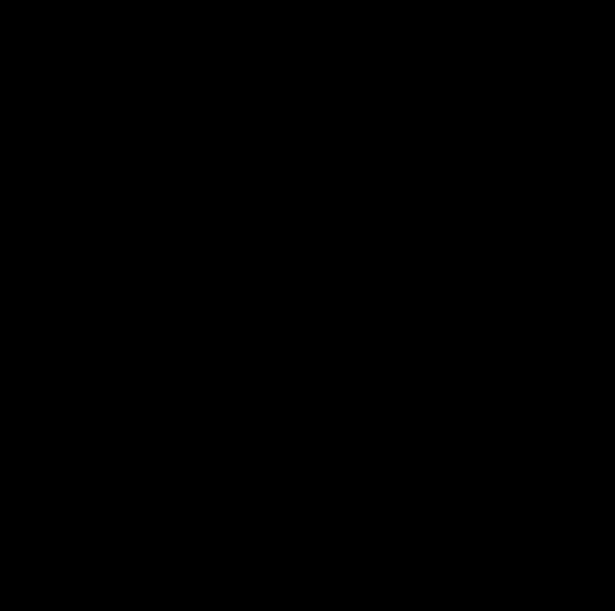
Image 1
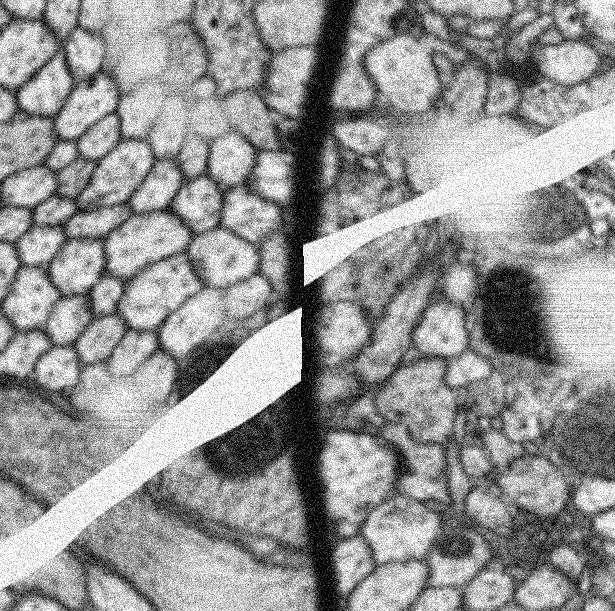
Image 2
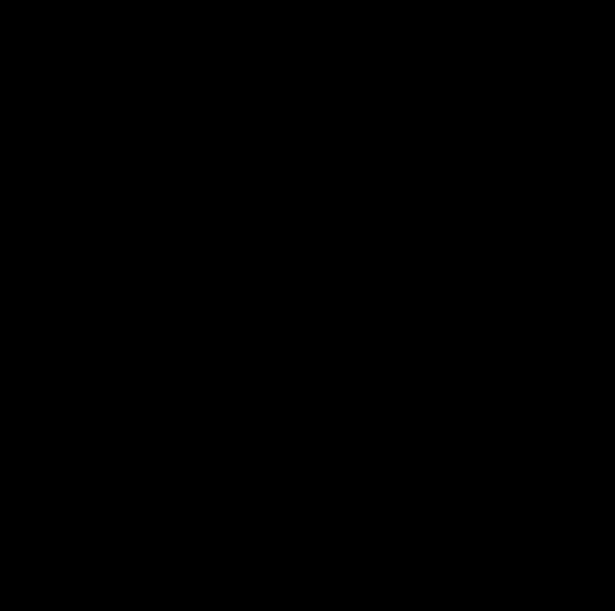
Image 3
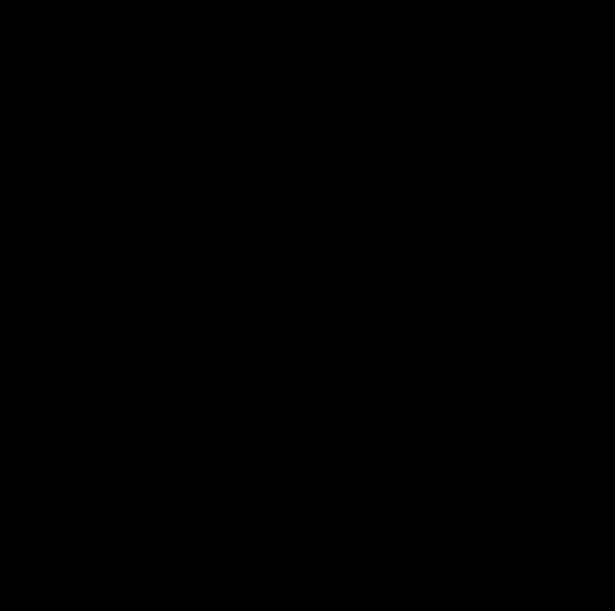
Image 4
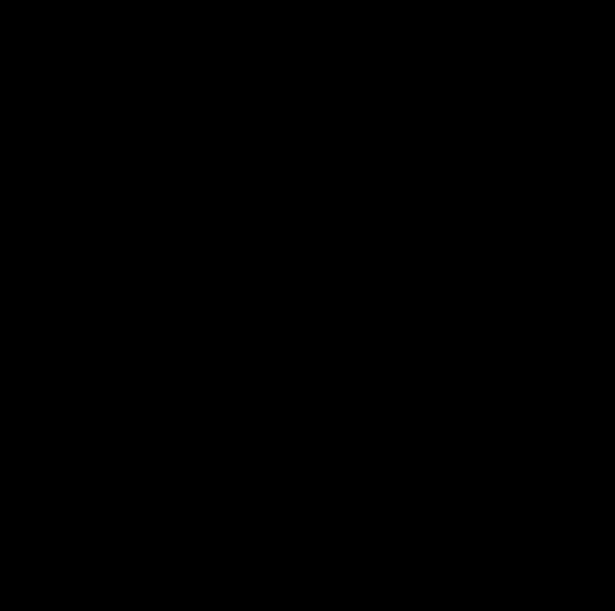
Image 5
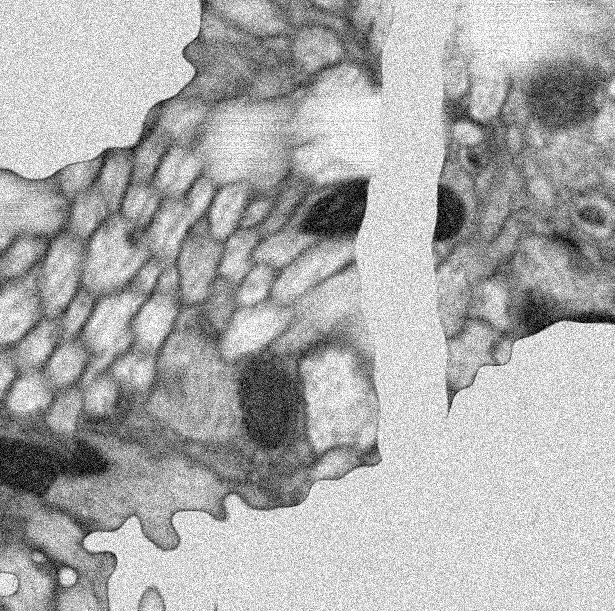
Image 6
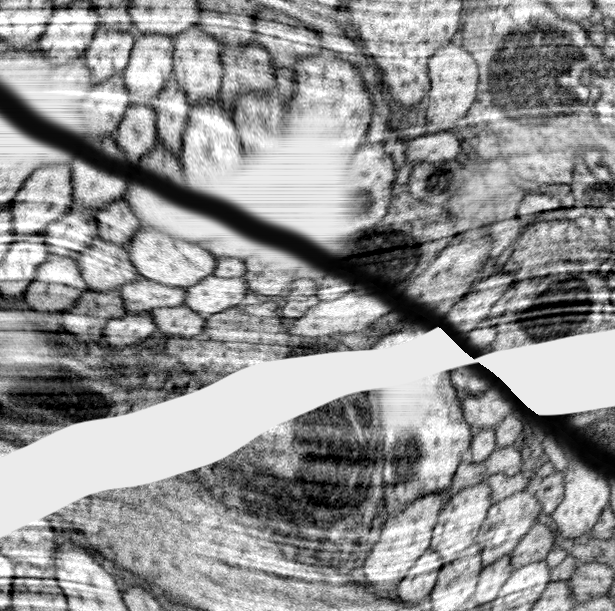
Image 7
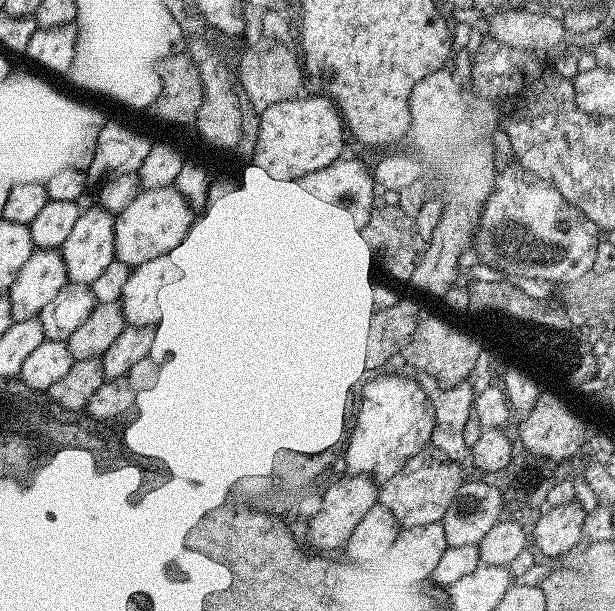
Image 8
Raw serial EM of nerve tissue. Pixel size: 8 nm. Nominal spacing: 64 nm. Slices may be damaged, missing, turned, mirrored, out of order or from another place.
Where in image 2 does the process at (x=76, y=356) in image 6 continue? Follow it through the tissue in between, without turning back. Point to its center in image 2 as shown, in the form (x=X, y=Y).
(x=100, y=340)

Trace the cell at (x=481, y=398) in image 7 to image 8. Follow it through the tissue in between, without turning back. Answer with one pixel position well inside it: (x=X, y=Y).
(x=454, y=406)

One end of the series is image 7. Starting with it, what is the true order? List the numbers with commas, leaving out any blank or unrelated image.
7, 6, 8, 2

